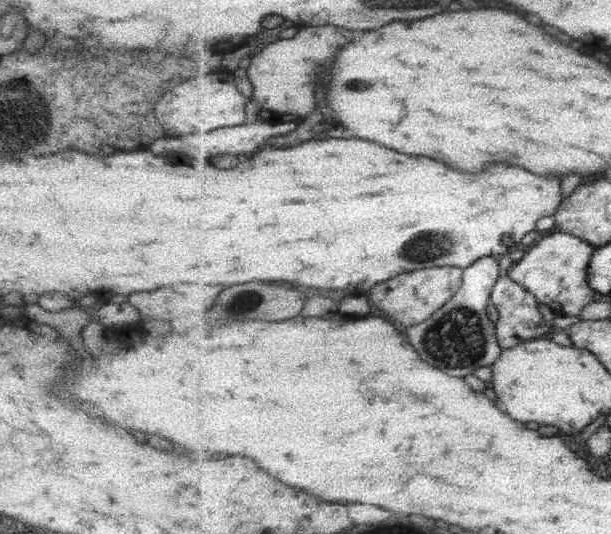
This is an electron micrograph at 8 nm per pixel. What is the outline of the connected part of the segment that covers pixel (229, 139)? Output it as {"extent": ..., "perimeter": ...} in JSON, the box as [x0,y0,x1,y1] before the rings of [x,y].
{"extent":[150,120,300,161],"perimeter":[[[258,120],[254,124],[244,124],[244,126],[236,126],[236,128],[222,128],[222,130],[214,130],[210,134],[198,133],[192,136],[182,136],[182,138],[158,138],[150,144],[150,150],[158,156],[170,156],[170,154],[184,154],[190,156],[186,160],[207,161],[208,156],[216,156],[216,154],[250,154],[250,152],[258,152],[262,146],[267,145],[266,140],[272,137],[283,136],[296,130],[300,122],[285,122],[270,124]]]}

